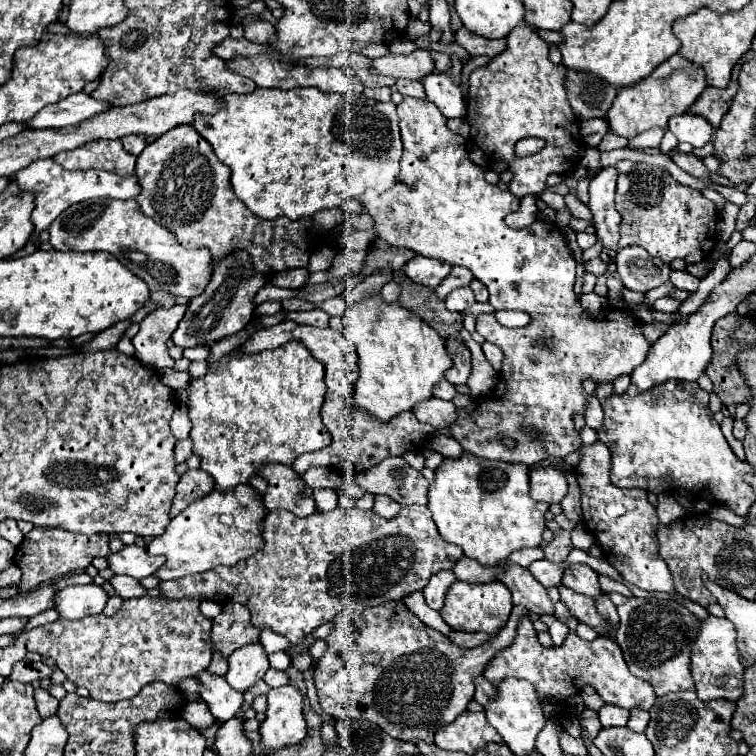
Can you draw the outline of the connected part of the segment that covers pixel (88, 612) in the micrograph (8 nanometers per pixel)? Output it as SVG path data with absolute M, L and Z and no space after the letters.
M69 585L55 595L55 611L59 619L81 619L103 613L107 593L99 585Z

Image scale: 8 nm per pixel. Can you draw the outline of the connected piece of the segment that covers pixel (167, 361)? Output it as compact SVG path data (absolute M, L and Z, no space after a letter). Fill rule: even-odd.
M173 305L169 309L159 307L141 321L141 329L133 337L133 345L135 345L135 357L143 365L149 365L151 369L173 367L175 361L169 355L167 341L171 339L185 311L187 305Z

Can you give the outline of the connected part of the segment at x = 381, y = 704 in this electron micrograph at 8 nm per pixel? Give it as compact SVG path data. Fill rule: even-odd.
M389 601L363 613L343 609L335 617L337 629L327 637L329 647L315 665L319 703L335 719L359 719L361 715L393 739L433 743L433 733L467 709L475 677L483 675L487 663L513 643L523 617L529 617L529 611L515 605L497 637L475 649L461 649L443 633L421 623L403 601Z

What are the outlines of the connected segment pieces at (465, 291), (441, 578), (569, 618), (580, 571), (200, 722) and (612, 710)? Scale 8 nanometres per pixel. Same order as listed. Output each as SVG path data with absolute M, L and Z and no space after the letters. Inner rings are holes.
M469 287L453 289L453 291L447 295L447 299L445 299L447 309L449 309L449 311L457 311L457 313L465 311L465 309L471 307L473 303L475 303L475 299L473 299L473 291L471 291Z
M441 571L437 575L431 577L431 581L427 583L427 587L423 589L423 595L425 595L425 601L431 609L435 611L441 611L443 605L445 605L445 593L447 589L455 583L455 575L453 571Z
M558 601L555 605L555 616L560 621L563 621L568 627L569 631L575 631L578 625L578 621L569 613L566 606Z
M571 565L569 569L565 569L561 583L565 587L573 589L575 593L597 599L603 593L597 579L599 579L599 575L591 567L587 567L587 565Z
M195 701L195 703L187 703L183 709L183 719L193 725L195 729L205 729L209 725L215 723L215 717L209 711L209 705L205 701Z
M605 705L599 711L599 719L603 727L625 727L629 721L629 711L615 705Z

